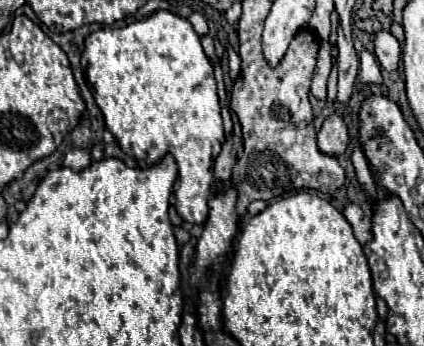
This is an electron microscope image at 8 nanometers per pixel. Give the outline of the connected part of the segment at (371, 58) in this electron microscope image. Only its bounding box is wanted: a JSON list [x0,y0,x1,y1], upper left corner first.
[360,49,383,85]

